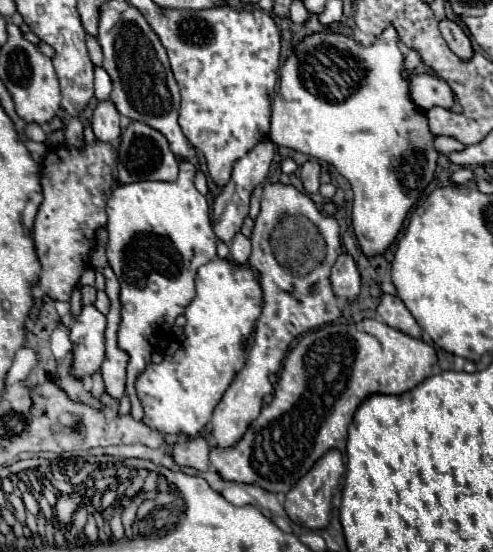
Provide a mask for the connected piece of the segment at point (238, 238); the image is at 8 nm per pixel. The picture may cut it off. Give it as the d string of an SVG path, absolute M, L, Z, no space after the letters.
M237 232L229 244L229 250L231 250L231 258L237 262L237 264L245 264L249 260L249 254L251 254L251 242L249 238L245 238L241 232Z

